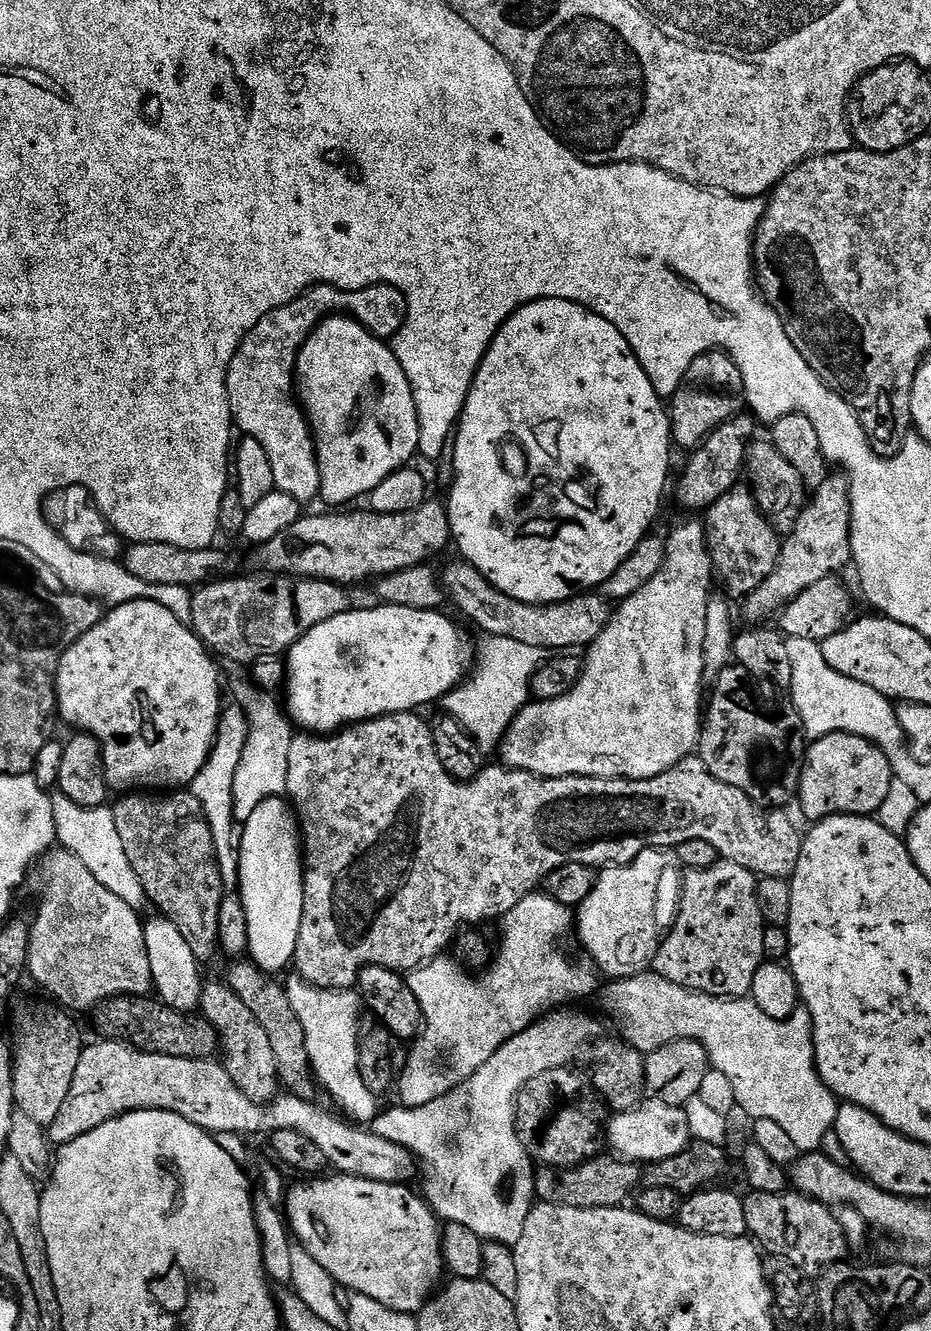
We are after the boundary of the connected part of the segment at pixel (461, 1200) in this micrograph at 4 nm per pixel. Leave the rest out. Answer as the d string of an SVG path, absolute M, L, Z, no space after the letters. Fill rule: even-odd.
M557 1010L541 1016L522 1034L507 1040L503 1046L463 1084L442 1098L418 1108L395 1106L377 1111L376 1119L370 1125L371 1132L386 1142L402 1146L411 1152L417 1161L422 1160L427 1166L430 1179L422 1189L432 1211L444 1222L465 1226L478 1234L485 1242L499 1242L515 1246L524 1229L524 1220L529 1209L537 1199L534 1161L528 1154L516 1133L516 1100L526 1082L534 1082L538 1074L550 1070L568 1068L579 1057L582 1049L601 1035L600 1024L592 1016L583 1016L576 1010ZM512 1180L508 1188L508 1198L502 1192L504 1184Z

